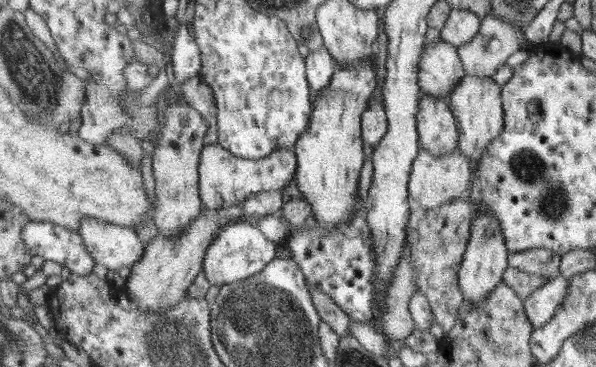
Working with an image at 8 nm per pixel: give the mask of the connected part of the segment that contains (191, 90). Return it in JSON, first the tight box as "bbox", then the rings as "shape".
{"bbox":[181,76,218,144],"shape":[[[199,76],[186,80],[182,84],[181,91],[190,105],[202,113],[204,119],[210,123],[210,129],[206,134],[204,144],[218,144],[218,106],[212,87]]]}

